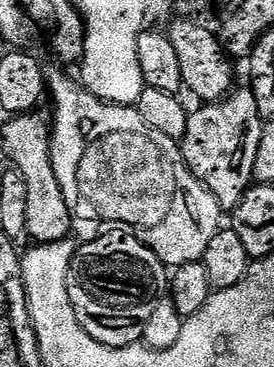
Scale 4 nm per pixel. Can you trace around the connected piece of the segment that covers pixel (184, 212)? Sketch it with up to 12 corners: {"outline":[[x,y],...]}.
{"outline":[[50,72],[72,220],[201,261],[221,204],[138,109]]}

